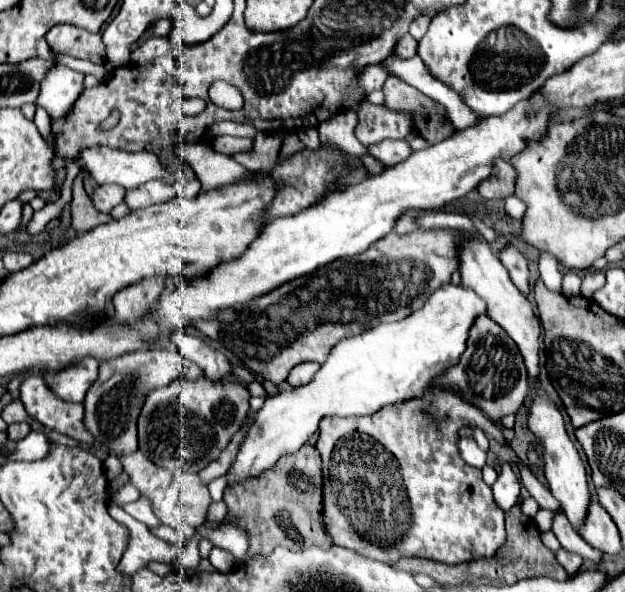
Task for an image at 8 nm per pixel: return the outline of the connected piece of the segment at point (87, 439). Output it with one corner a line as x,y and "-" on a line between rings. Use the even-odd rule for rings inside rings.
28,375
20,385
20,395
26,407
26,413
34,421
42,423
46,429
58,431
76,441
84,439
84,443
92,443
100,447
96,439
92,439
92,435
84,431
84,425
82,425
84,407
74,403
60,403
60,399
56,399
52,391
48,391
42,379

